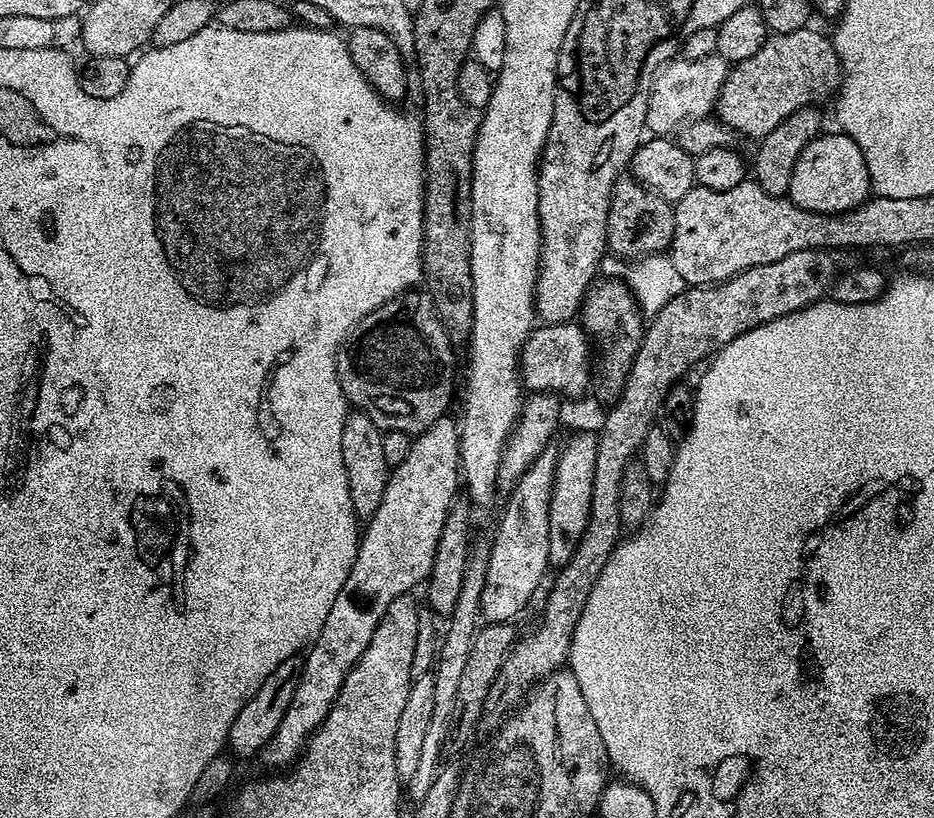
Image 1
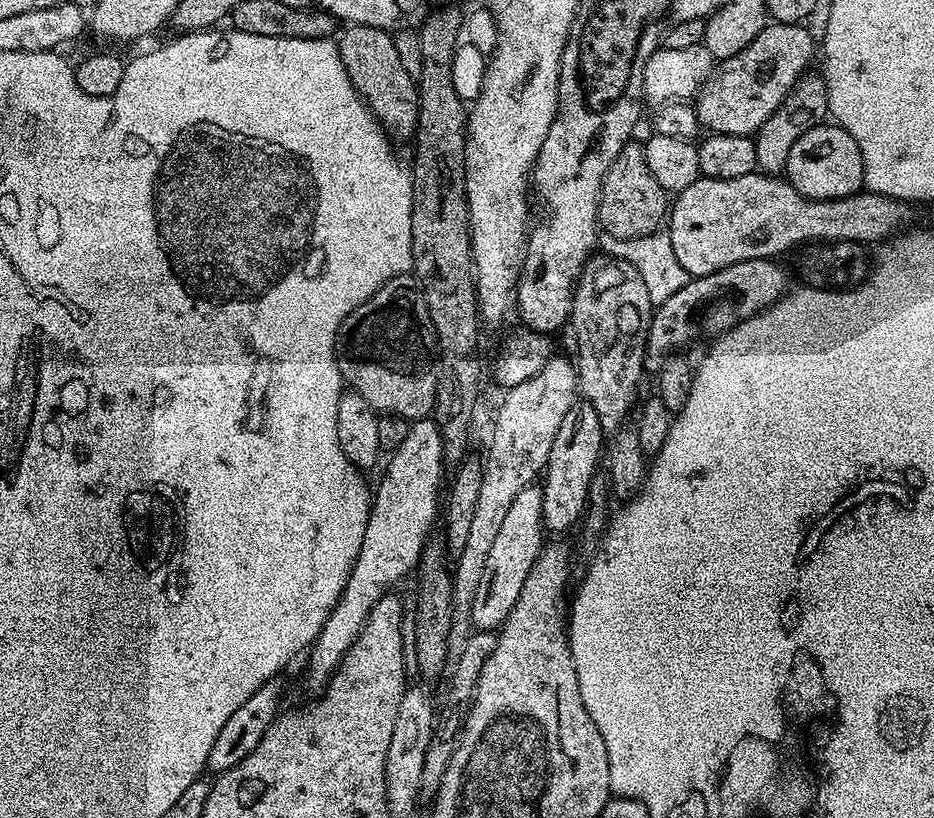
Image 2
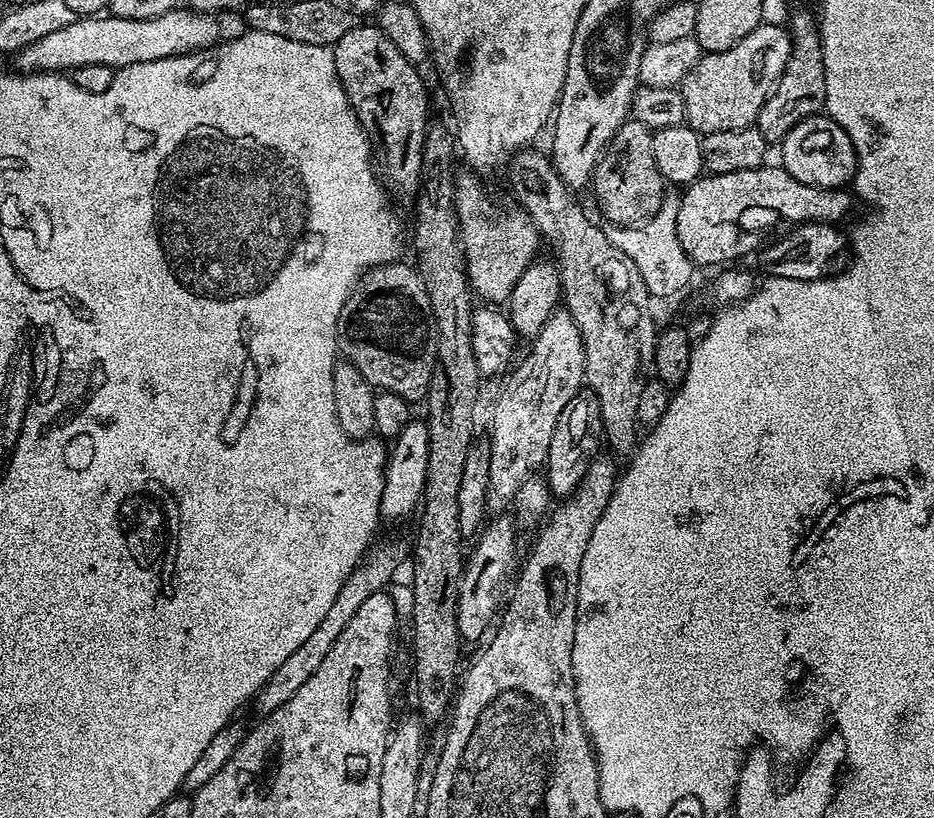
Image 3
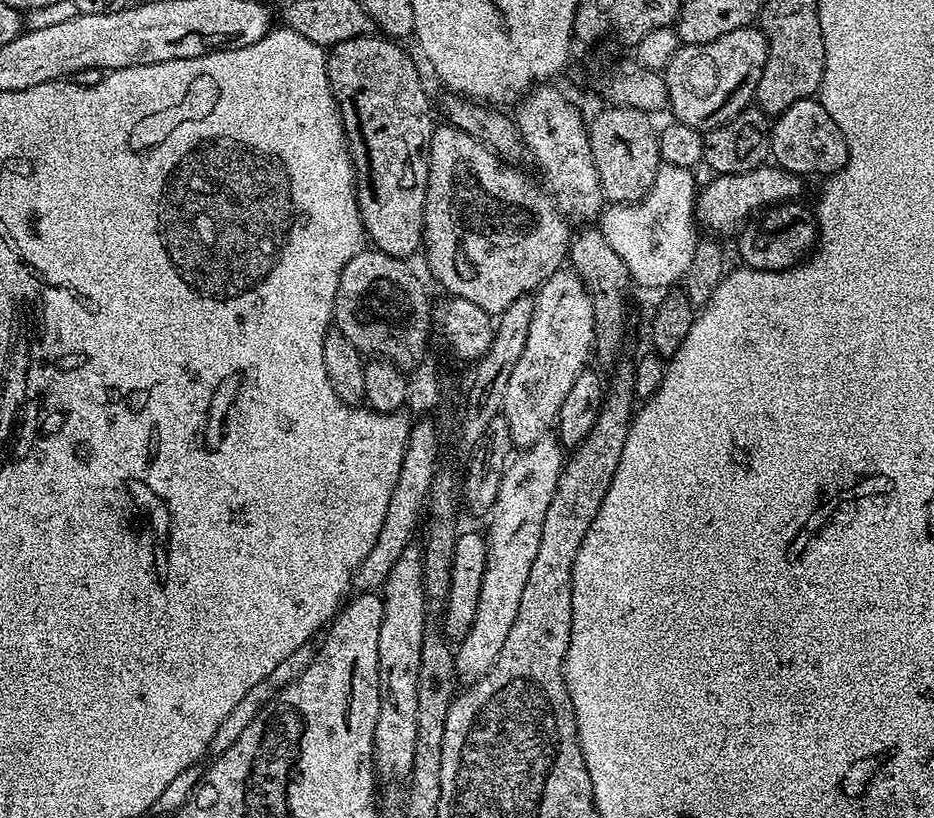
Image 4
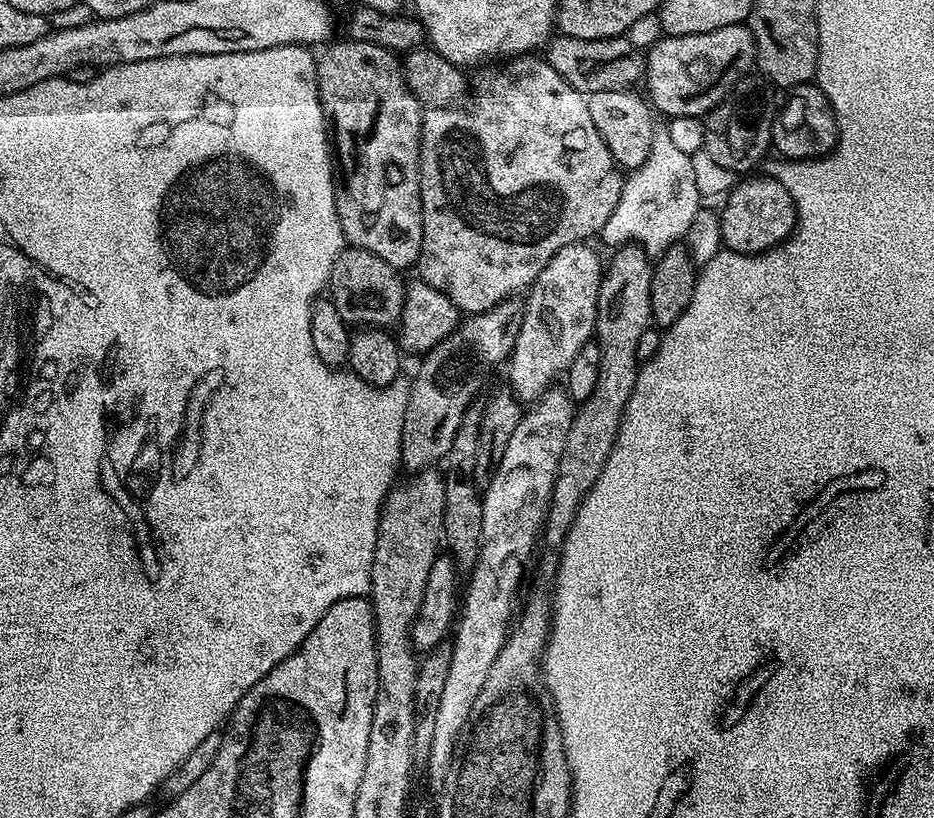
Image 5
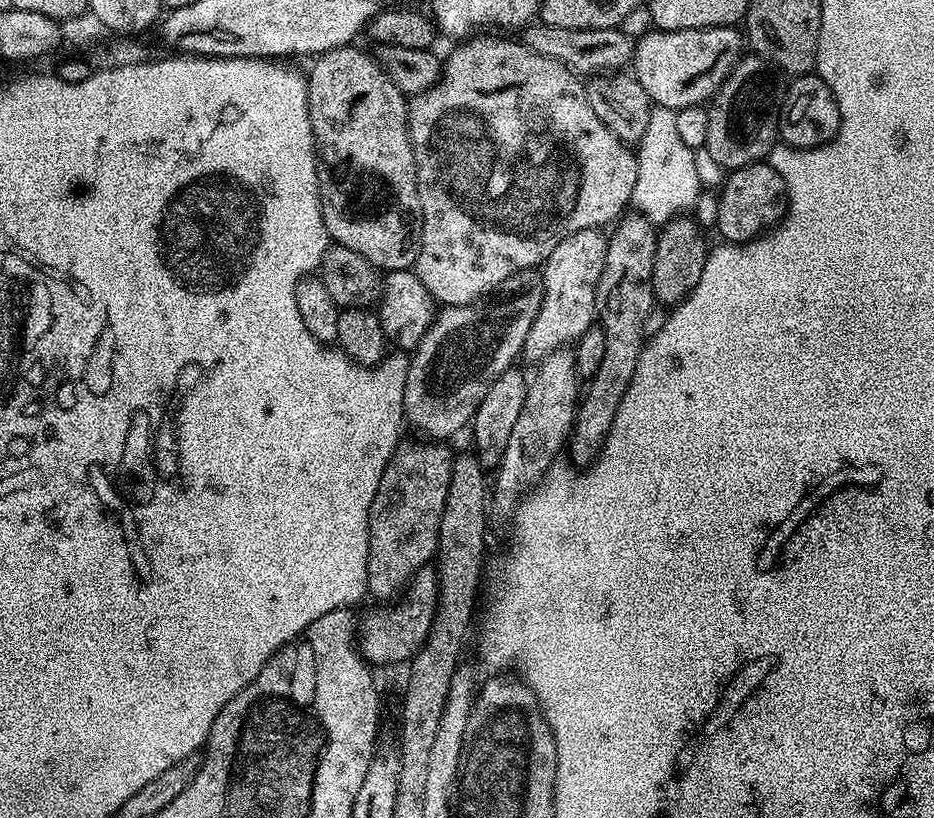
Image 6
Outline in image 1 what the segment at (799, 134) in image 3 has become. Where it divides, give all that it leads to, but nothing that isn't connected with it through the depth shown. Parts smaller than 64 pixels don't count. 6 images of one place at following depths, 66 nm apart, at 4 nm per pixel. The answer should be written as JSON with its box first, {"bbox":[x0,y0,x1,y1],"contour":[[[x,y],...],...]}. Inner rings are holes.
{"bbox":[786,130,872,216],"contour":[[[839,130],[827,132],[815,136],[806,150],[802,150],[802,154],[798,156],[786,196],[802,210],[833,216],[839,212],[854,210],[869,199],[872,179],[868,173],[866,158],[862,158],[862,150],[858,150],[858,142]]]}

